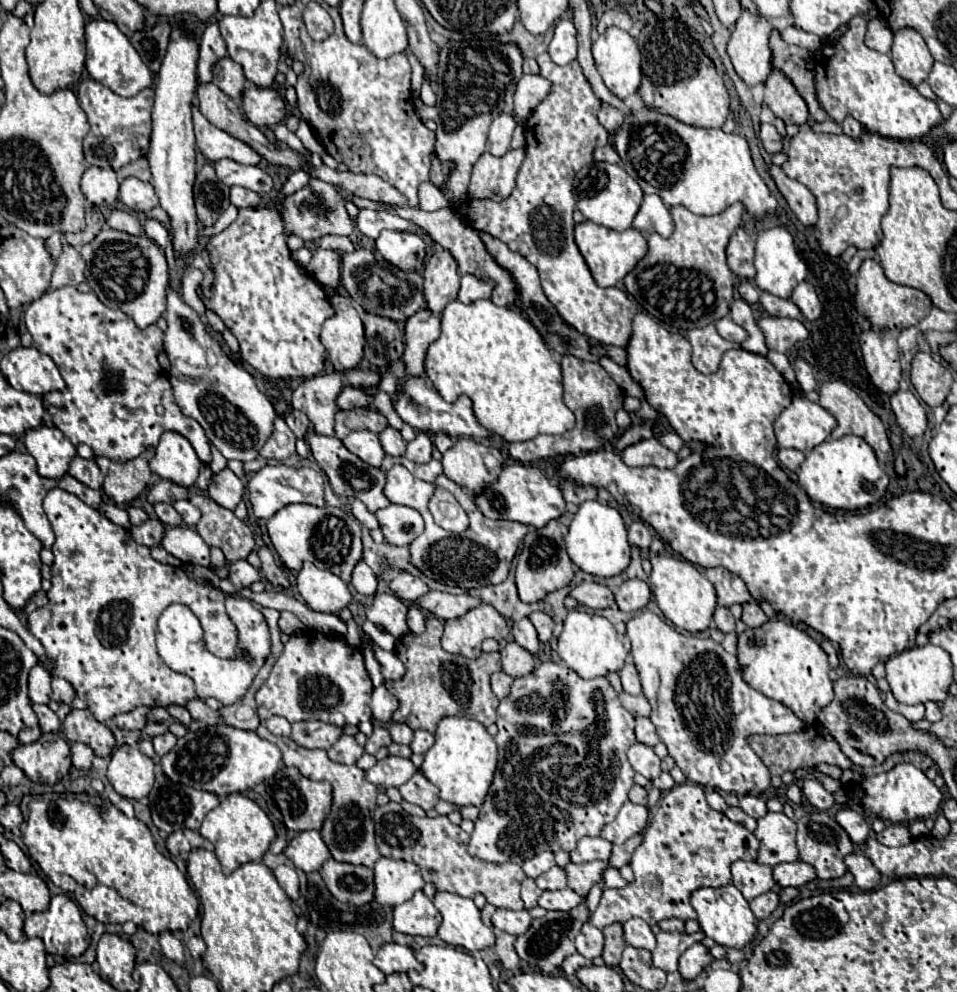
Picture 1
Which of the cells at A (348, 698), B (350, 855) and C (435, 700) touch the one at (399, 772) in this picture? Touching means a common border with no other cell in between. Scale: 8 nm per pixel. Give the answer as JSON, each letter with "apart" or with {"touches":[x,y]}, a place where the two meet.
{"A":"apart","B":{"touches":[369,781]},"C":"apart"}

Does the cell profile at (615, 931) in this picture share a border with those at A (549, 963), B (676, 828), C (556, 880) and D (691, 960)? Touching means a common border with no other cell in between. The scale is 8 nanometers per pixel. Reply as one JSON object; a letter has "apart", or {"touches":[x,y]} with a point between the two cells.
{"A":"apart","B":{"touches":[612,923]},"C":"apart","D":"apart"}

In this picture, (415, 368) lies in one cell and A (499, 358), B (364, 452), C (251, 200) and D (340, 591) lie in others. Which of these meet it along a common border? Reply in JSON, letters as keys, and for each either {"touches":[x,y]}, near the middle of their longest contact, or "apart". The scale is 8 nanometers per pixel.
{"A":{"touches":[429,345]},"B":"apart","C":"apart","D":"apart"}

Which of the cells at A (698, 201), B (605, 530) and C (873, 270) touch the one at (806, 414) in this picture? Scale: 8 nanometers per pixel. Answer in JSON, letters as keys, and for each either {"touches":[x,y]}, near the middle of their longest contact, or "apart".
{"A":"apart","B":"apart","C":"apart"}

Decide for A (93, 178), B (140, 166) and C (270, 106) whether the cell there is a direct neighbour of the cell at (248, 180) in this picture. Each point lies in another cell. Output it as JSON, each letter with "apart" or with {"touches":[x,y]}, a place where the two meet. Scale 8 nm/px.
{"A":"apart","B":"apart","C":"apart"}

